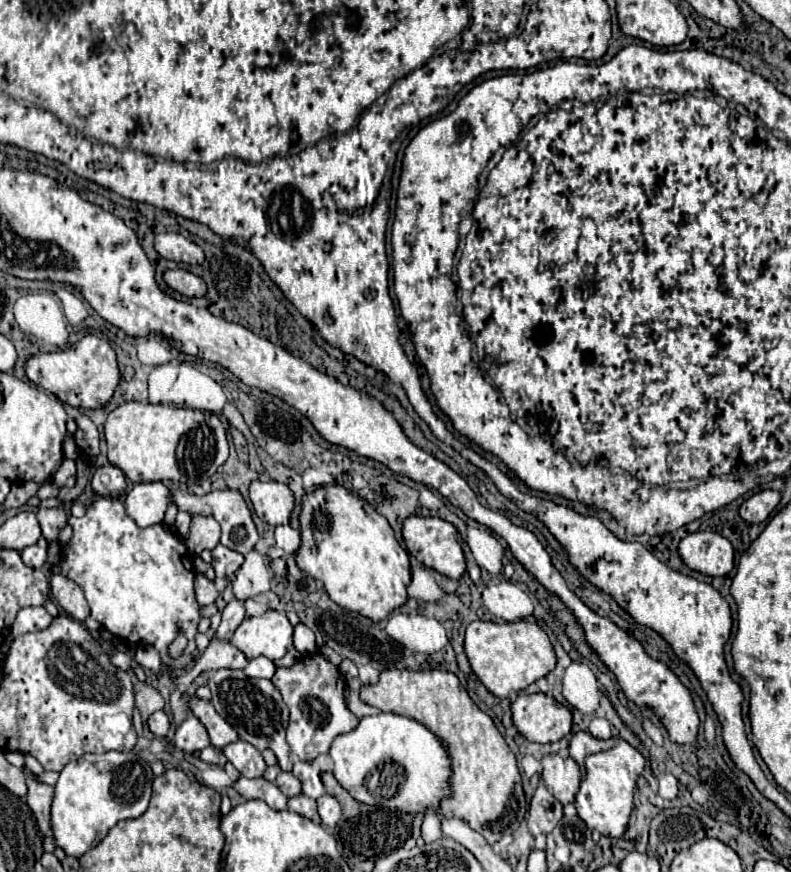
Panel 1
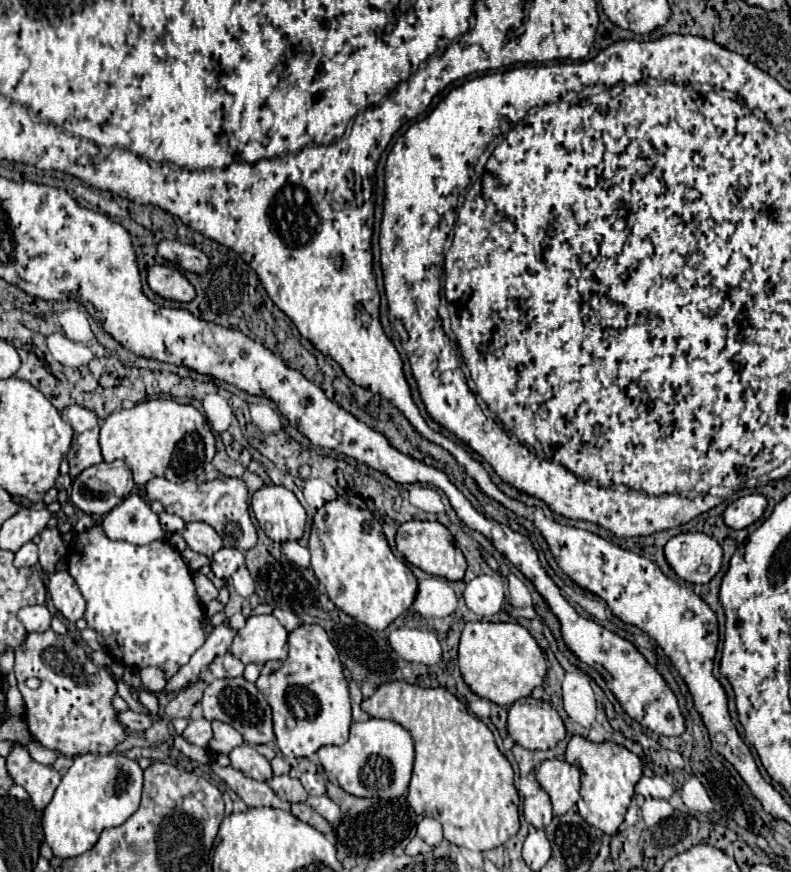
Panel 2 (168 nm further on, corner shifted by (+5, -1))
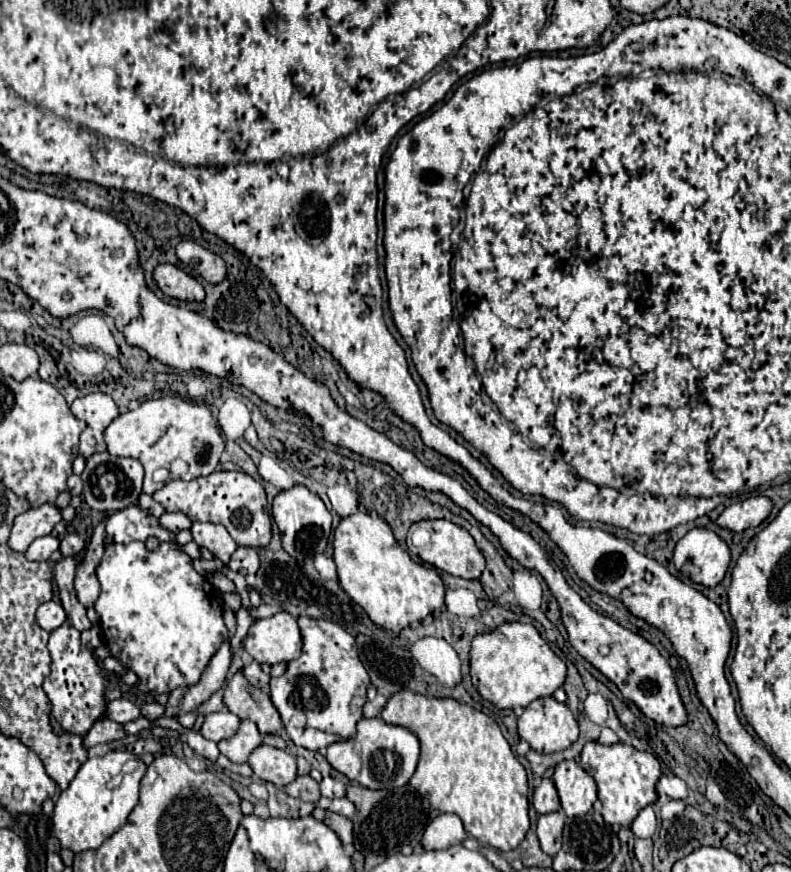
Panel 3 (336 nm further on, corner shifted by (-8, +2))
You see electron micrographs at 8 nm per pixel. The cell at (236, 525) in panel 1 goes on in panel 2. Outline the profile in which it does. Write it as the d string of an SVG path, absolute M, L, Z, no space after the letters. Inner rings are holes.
M154 478L146 484L146 496L150 500L162 502L168 514L176 514L184 522L200 520L210 524L224 540L224 546L228 548L238 548L242 552L248 552L250 548L256 546L256 526L248 516L248 490L240 478L222 478L202 484L190 480L182 484L174 484L164 478Z

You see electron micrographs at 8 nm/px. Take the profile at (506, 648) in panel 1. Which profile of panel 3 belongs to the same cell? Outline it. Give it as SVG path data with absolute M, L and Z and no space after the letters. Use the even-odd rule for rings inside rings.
M505 623L493 633L477 635L471 647L471 679L483 699L499 709L527 707L531 701L551 697L565 681L565 663L553 653L539 631L529 623Z

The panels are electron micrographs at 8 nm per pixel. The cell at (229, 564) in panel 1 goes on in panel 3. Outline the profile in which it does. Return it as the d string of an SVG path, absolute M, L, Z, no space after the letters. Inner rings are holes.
M237 547L237 551L231 555L229 567L237 573L241 573L243 577L247 575L255 575L260 567L260 558L255 549L251 547Z

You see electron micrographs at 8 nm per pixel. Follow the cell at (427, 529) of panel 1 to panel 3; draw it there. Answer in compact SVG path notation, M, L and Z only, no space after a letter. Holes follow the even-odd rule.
M437 519L437 521L419 521L415 525L411 525L409 533L407 533L407 547L419 555L425 563L455 575L455 577L463 577L463 579L479 579L483 569L485 569L485 557L483 553L477 549L473 537L459 525L445 521L445 519Z

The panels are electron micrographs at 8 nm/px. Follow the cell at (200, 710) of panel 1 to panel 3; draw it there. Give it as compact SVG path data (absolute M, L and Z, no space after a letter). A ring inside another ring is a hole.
M245 719L241 723L237 735L233 735L231 739L219 741L219 751L233 763L247 763L253 749L257 749L261 743L263 741L257 731L257 725L253 721Z

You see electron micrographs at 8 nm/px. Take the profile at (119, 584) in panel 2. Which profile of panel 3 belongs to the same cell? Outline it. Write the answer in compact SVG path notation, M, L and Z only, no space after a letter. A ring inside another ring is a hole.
M133 541L129 545L111 543L105 547L97 577L101 583L101 595L93 607L101 617L105 645L123 667L137 675L137 689L141 693L171 693L179 687L199 683L203 669L217 653L219 645L229 639L229 633L223 623L221 597L213 585L191 567L191 557L185 555L175 541L161 543L153 553L145 549L143 541Z

